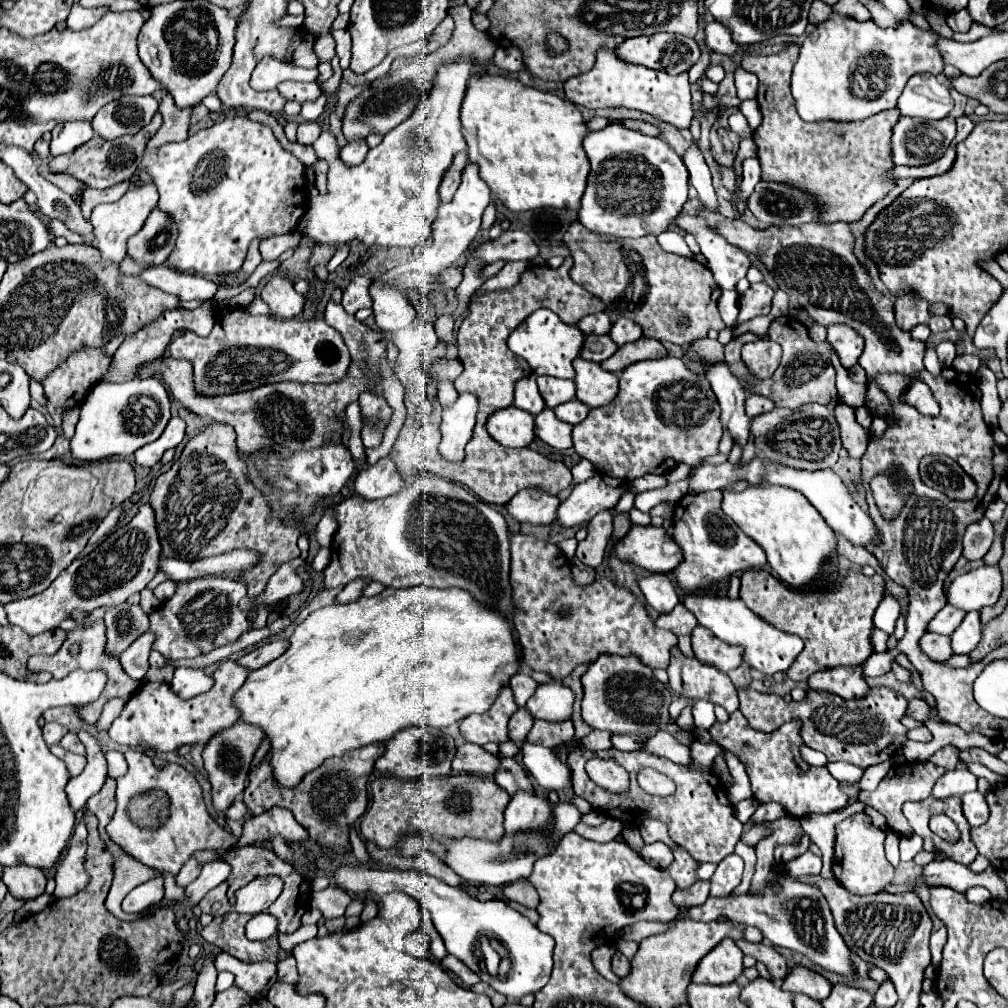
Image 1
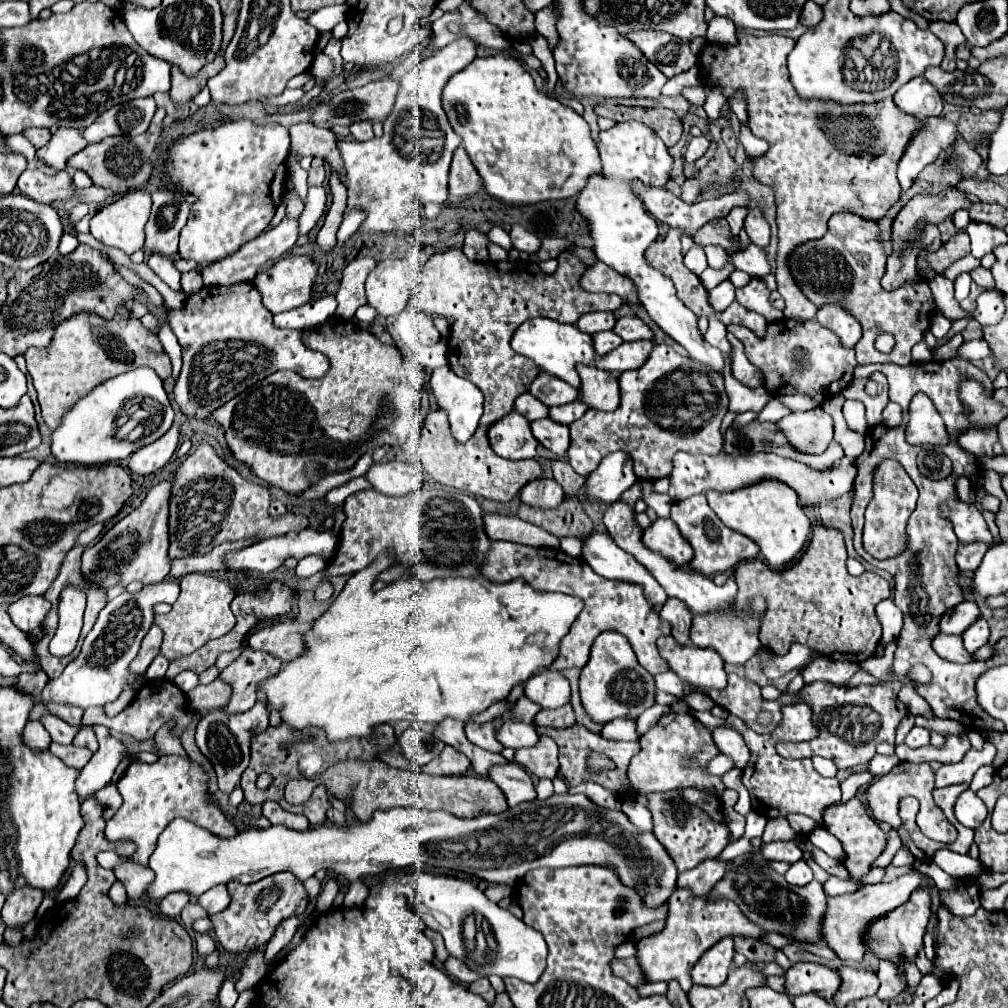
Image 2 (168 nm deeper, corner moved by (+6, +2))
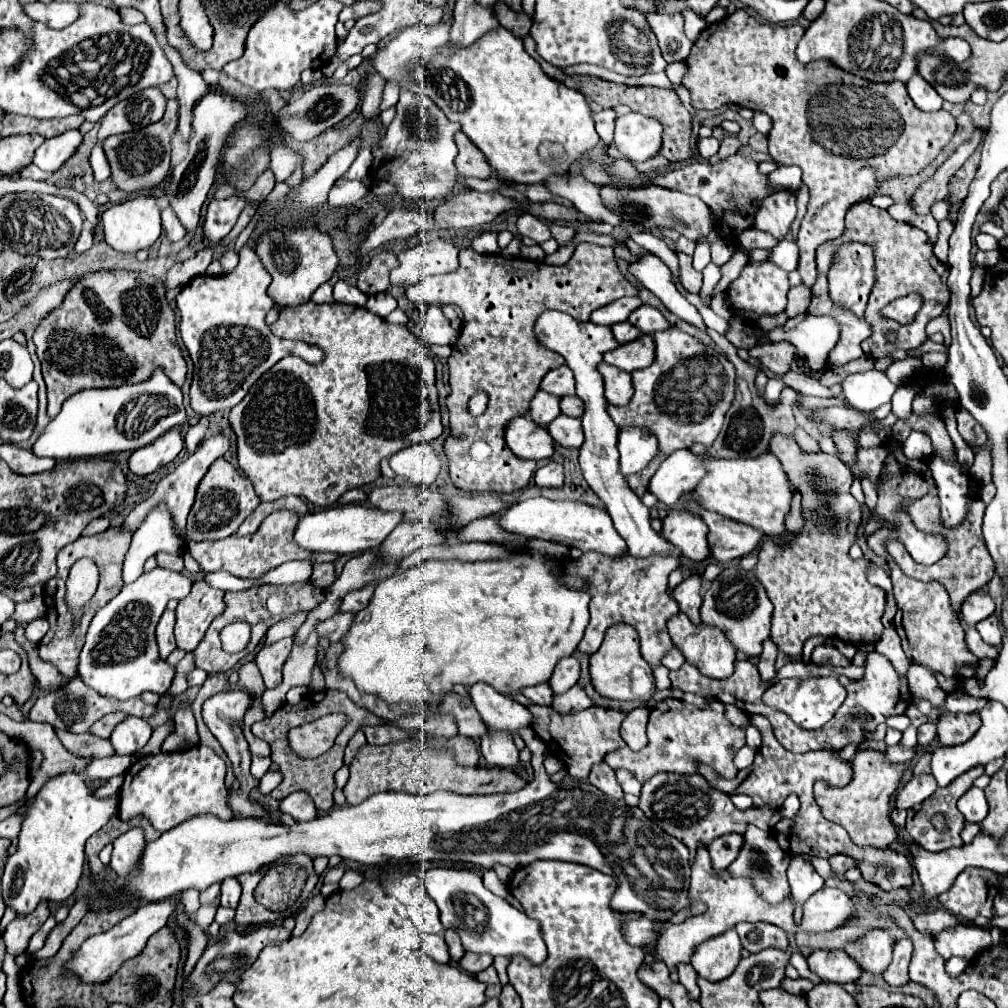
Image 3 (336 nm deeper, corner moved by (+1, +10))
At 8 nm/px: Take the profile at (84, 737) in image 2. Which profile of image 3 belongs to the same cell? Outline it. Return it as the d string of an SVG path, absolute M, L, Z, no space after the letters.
M107 714L107 716L103 716L101 720L97 720L91 728L89 728L89 732L91 734L95 734L95 736L99 736L99 738L109 738L109 734L113 732L113 728L115 728L115 724L117 722L121 722L125 716L123 714Z

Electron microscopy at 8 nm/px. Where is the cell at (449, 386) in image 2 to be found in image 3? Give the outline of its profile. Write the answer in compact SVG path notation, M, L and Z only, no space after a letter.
M477 390L477 392L469 398L467 408L469 408L469 414L471 414L471 416L475 416L475 418L481 416L481 414L485 412L485 408L487 408L487 394L481 392L481 390Z

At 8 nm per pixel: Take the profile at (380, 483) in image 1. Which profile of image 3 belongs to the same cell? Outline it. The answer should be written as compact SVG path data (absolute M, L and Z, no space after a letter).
M415 444L395 452L389 458L395 474L403 476L415 486L431 486L439 474L439 456L429 444Z

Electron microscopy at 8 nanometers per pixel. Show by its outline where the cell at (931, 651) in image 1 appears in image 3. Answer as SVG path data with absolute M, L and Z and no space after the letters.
M969 626L965 630L965 644L967 644L967 650L979 658L997 658L999 656L999 650L987 642L983 642L983 638L979 636L979 632Z

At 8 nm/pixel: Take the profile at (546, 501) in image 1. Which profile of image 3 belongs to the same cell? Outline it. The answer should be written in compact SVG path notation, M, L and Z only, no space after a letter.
M549 462L535 472L535 484L545 488L561 488L563 486L563 466L557 462Z

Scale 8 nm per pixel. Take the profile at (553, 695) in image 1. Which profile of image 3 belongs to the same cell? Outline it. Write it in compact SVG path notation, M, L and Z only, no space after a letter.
M569 656L569 658L563 658L555 666L555 670L553 670L551 678L549 678L549 684L551 684L553 694L563 694L571 686L575 686L577 680L579 680L579 662Z

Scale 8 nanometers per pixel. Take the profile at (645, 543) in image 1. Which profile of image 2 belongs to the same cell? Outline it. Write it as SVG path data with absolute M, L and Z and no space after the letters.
M658 518L648 530L644 530L642 540L654 552L672 558L672 562L676 562L678 566L684 566L694 558L694 550L670 518Z

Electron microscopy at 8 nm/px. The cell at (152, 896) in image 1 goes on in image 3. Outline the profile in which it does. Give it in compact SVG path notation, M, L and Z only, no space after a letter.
M135 828L129 830L127 834L119 836L113 842L113 856L111 856L111 868L119 874L119 876L131 876L135 872L135 868L139 866L139 860L143 856L143 848L145 848L145 838L143 838L143 830Z

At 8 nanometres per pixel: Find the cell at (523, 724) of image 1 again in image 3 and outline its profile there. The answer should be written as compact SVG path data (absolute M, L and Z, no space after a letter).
M547 682L535 684L535 686L527 686L527 688L521 690L521 694L525 698L529 698L533 704L541 704L541 706L551 706L551 700L553 700L553 692L551 692Z

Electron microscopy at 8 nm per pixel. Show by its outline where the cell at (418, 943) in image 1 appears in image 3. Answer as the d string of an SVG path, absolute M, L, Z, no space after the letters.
M427 934L423 938L423 950L437 962L449 962L449 952L447 952L447 944L441 936L435 934Z

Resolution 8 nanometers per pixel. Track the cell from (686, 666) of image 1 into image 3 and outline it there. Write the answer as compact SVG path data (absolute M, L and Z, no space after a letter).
M679 612L677 616L673 616L667 622L669 628L669 636L675 644L675 648L681 650L681 654L685 656L685 660L689 664L693 664L695 668L699 668L699 672L707 678L729 678L733 674L733 662L735 662L735 648L729 644L729 640L723 636L723 632L719 632L717 628L707 628L705 624L699 626L691 626L687 616L683 616L683 612Z

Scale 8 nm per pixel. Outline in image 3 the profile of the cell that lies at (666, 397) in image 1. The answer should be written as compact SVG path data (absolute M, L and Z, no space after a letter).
M669 328L663 332L655 332L655 362L643 370L635 370L633 376L633 388L635 394L631 398L631 402L623 408L615 408L615 406L607 406L607 414L611 416L611 420L617 424L619 430L625 428L645 428L647 432L651 432L657 442L659 442L659 452L669 456L671 452L679 450L679 448L691 448L693 444L703 444L703 446L711 446L715 442L715 438L719 436L719 430L723 426L723 418L725 412L729 410L729 406L735 400L735 366L717 350L703 346L699 340L695 340L693 336L677 330L677 328Z

